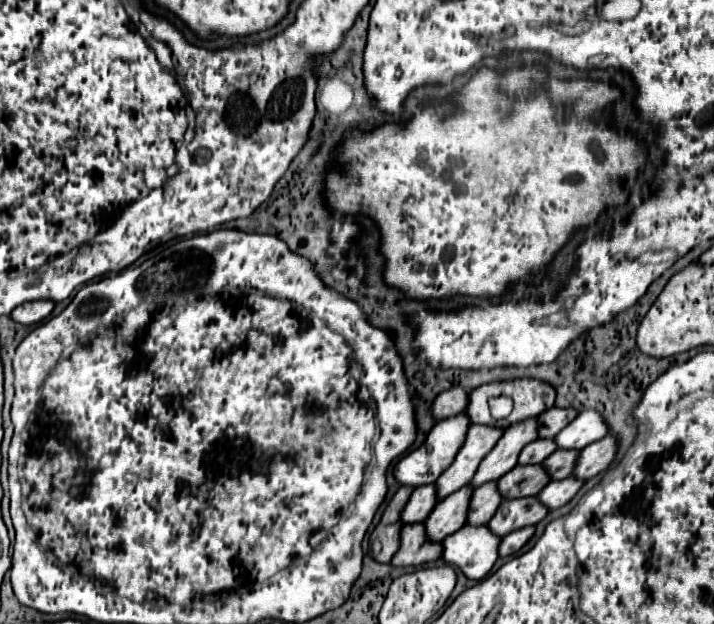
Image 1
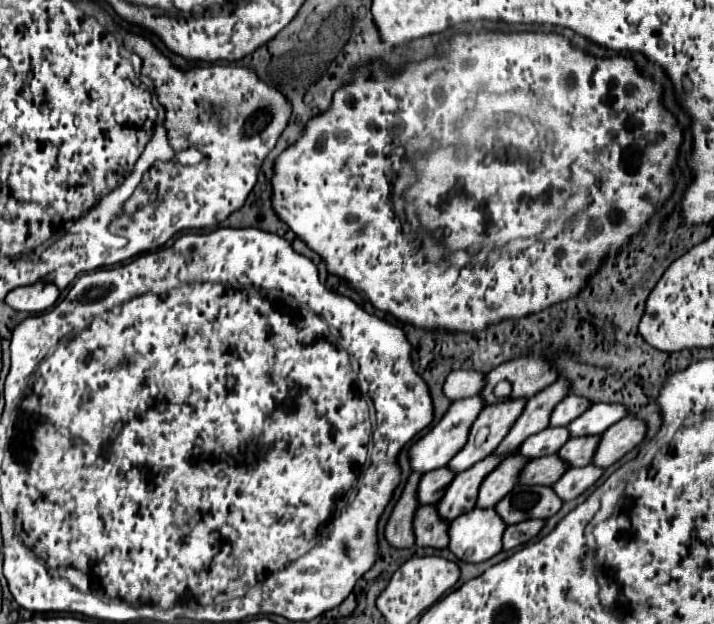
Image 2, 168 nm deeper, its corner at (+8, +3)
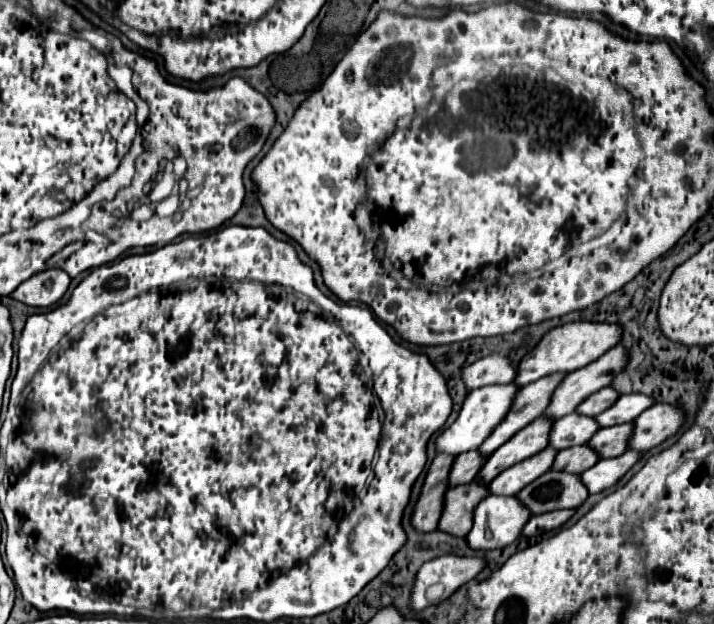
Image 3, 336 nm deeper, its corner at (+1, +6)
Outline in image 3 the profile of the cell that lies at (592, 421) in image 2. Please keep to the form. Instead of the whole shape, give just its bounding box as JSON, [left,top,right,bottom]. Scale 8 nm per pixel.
[595,393,655,427]

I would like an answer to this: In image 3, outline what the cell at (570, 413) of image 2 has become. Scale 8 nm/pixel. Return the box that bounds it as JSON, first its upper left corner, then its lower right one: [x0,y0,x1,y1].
[577,387,619,417]

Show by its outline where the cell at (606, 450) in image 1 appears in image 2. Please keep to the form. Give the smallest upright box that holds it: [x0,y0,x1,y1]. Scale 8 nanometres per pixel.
[592,418,644,468]

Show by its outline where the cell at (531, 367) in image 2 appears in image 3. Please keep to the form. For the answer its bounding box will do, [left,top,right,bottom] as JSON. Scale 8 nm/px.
[515,321,621,387]

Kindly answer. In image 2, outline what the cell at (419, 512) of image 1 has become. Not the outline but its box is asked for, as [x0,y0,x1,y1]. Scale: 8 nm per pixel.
[418,468,454,506]

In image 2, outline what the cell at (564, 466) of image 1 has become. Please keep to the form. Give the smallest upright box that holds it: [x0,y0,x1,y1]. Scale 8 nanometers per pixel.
[558,436,600,466]

